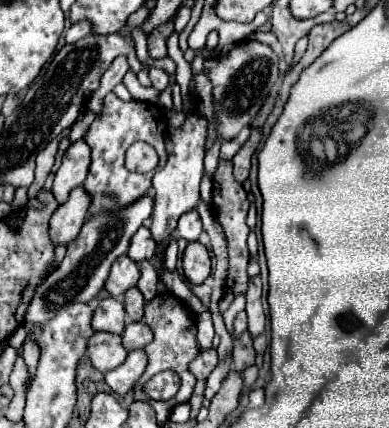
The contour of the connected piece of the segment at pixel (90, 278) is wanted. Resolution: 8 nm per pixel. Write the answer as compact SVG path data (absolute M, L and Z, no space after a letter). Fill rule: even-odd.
M143 197L131 207L117 211L117 213L103 213L103 215L93 215L85 221L81 227L81 233L77 239L67 247L67 255L63 263L45 279L43 285L39 285L39 291L35 291L35 299L31 299L31 307L27 309L25 323L43 323L69 303L77 301L91 301L105 285L109 269L117 257L127 253L129 241L135 235L135 231L145 223L145 219L151 217L153 211L153 201L151 197ZM33 311L33 315L29 315Z

